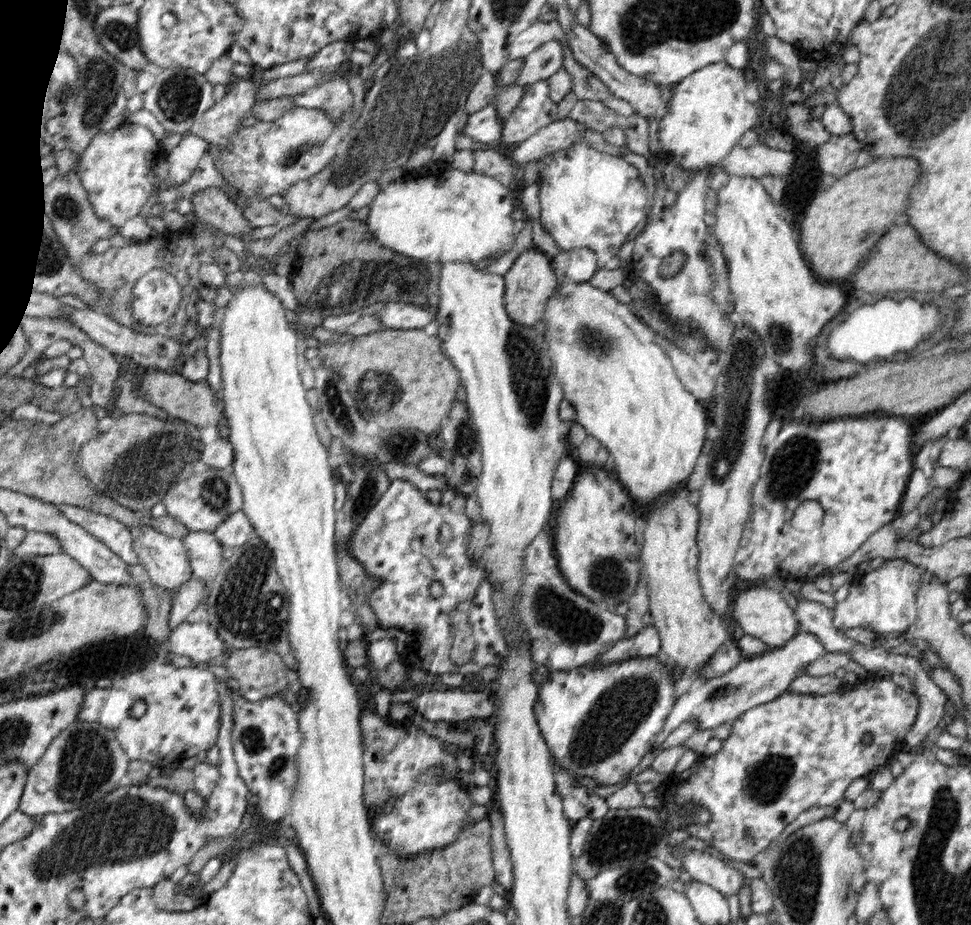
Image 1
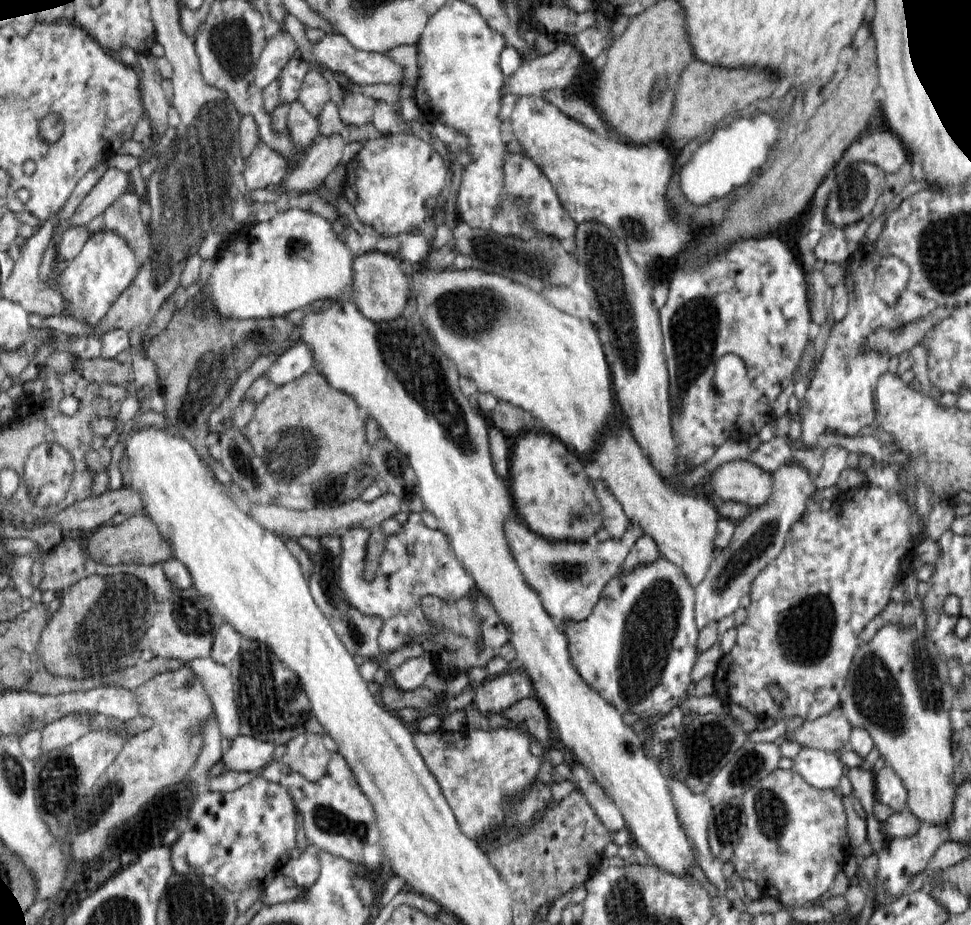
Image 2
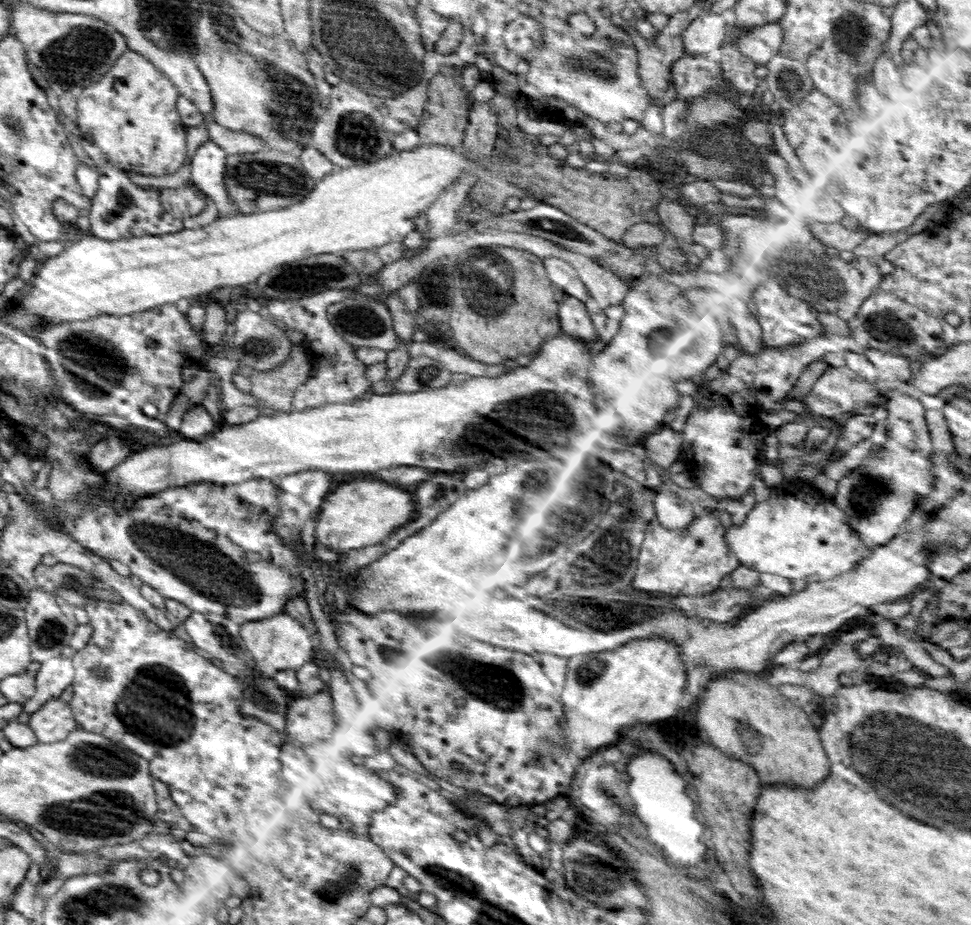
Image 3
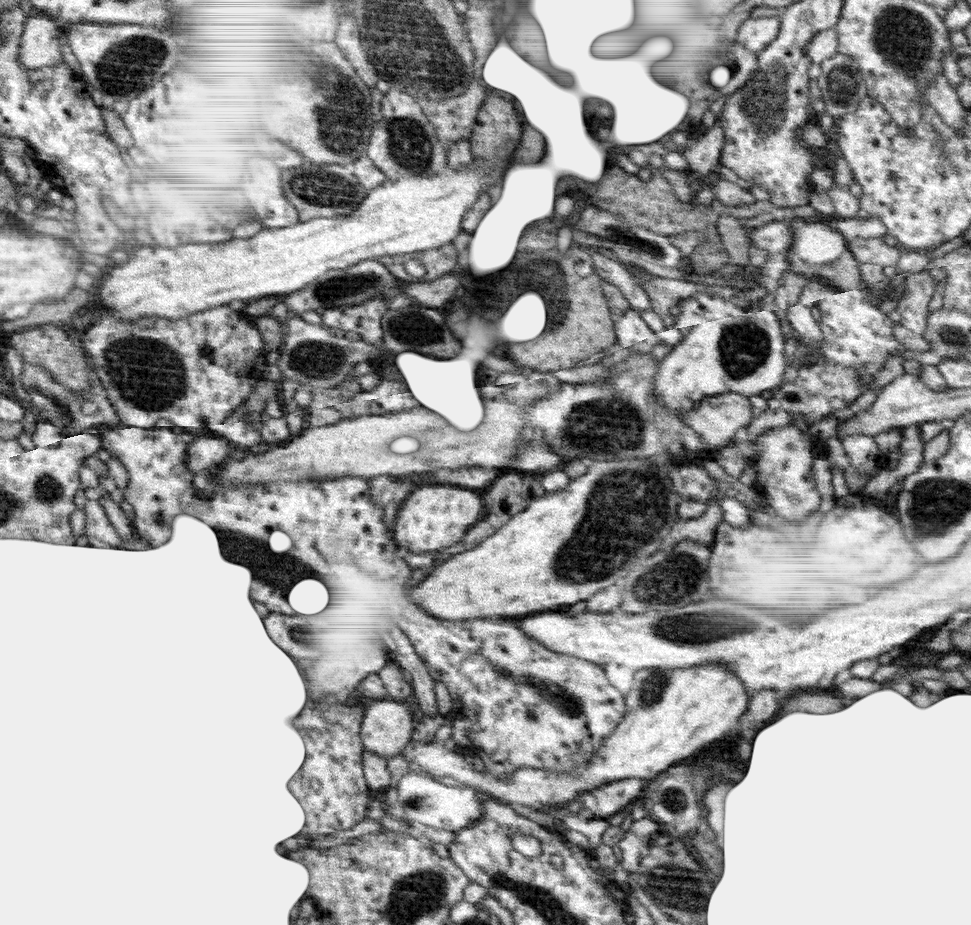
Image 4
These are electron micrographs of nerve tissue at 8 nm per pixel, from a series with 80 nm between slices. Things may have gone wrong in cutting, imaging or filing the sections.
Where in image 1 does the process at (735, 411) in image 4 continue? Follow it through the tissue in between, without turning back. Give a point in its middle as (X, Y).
(530, 282)

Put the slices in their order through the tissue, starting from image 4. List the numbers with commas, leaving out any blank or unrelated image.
4, 3, 2, 1

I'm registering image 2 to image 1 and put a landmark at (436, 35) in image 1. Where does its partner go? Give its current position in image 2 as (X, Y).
(181, 107)

